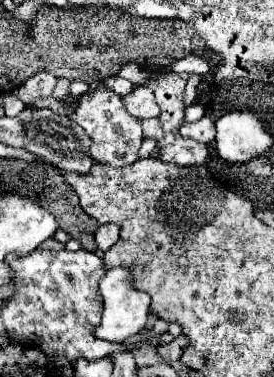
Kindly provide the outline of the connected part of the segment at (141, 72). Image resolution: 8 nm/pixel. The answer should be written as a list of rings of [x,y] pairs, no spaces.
[[[134,63],[124,65],[120,69],[118,76],[128,79],[135,86],[147,85],[151,78],[148,70],[143,67],[139,67]]]

